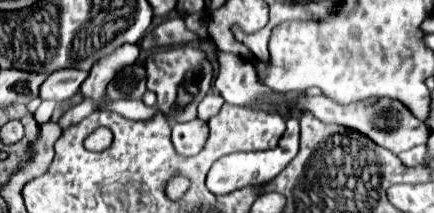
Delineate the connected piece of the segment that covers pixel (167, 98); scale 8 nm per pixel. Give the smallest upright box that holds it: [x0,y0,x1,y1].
[147,46,215,122]

